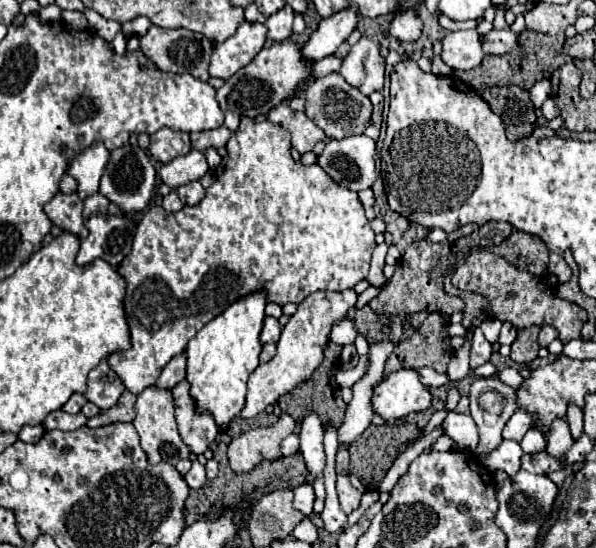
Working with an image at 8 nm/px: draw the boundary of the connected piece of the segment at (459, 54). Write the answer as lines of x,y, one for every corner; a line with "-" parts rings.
482,20
475,29
448,32
442,38
442,60
444,60
444,64
454,68
454,70
476,68
484,58
479,34
481,31
493,29
492,22

